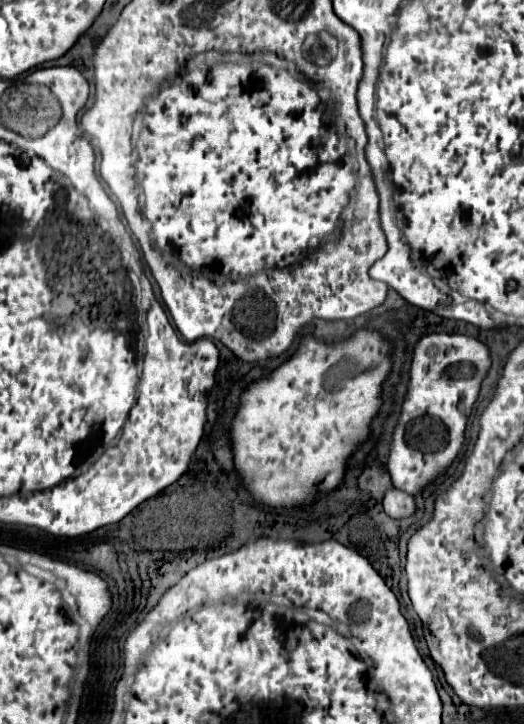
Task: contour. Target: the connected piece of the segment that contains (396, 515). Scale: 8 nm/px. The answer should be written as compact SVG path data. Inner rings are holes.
M388 490L388 494L384 496L384 512L394 518L394 520L402 520L402 518L410 518L416 514L416 504L414 498L410 494L404 494L402 490Z

